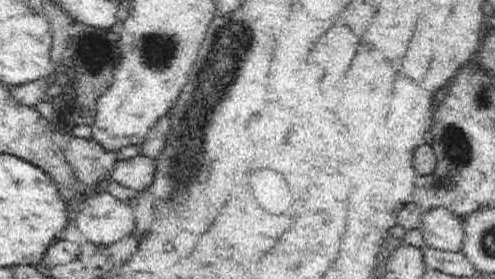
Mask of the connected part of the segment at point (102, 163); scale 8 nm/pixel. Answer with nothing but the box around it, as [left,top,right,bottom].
[65,138,118,186]

